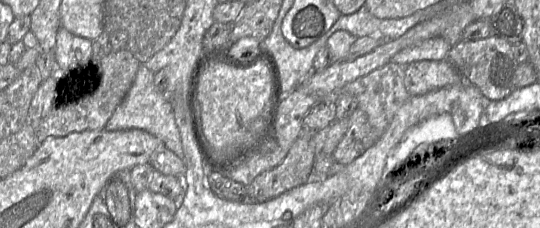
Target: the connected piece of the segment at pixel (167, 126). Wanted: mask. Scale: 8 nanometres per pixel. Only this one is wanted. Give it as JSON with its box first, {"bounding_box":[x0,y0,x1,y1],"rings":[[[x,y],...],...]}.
{"bounding_box":[105,64,184,160],"rings":[[[140,64],[135,80],[124,100],[118,105],[105,125],[107,131],[141,129],[159,138],[163,144],[179,158],[184,160],[179,129],[174,111],[166,93],[159,91],[154,84],[154,75],[145,65]]]}

